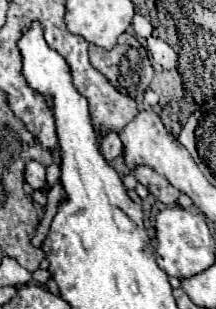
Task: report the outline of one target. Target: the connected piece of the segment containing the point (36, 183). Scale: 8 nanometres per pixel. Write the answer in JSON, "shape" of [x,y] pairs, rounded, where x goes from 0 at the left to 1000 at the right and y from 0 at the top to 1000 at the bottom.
{"shape":[[[130,524],[120,531],[120,557],[111,557],[111,583],[157,615],[204,615],[213,608],[213,557],[204,557],[204,537],[176,531],[176,524]]]}

